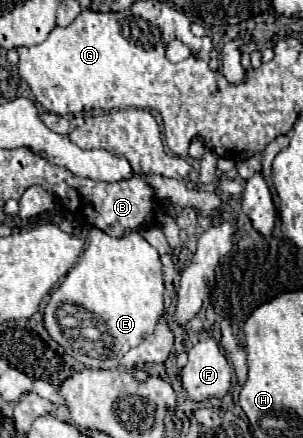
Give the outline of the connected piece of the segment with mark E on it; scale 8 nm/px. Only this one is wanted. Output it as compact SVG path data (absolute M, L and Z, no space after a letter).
M91 228L83 256L45 306L45 328L83 366L117 368L123 354L153 332L163 314L163 288L159 254L139 232L113 238Z

